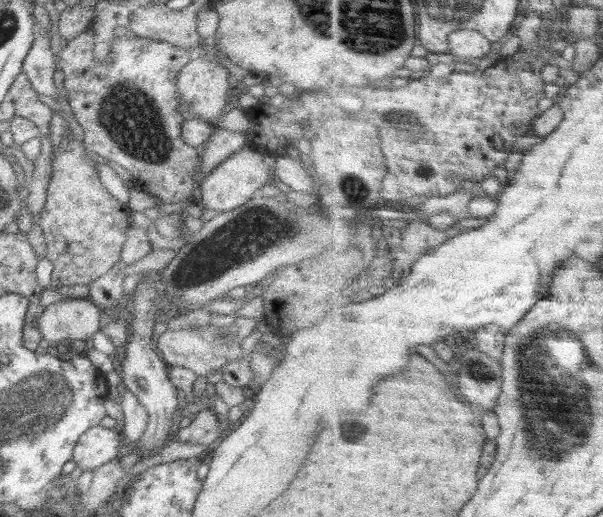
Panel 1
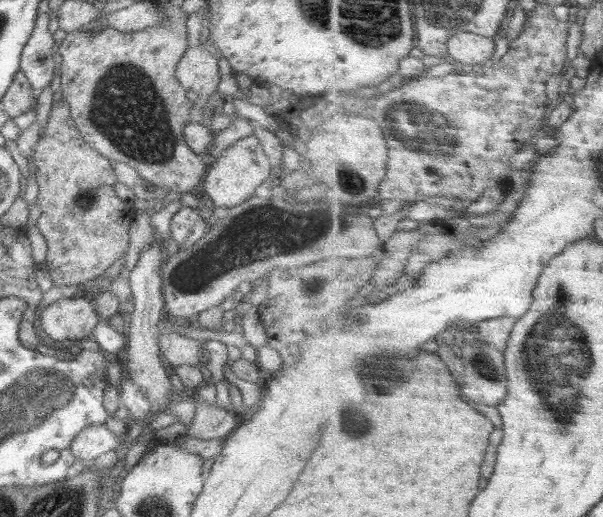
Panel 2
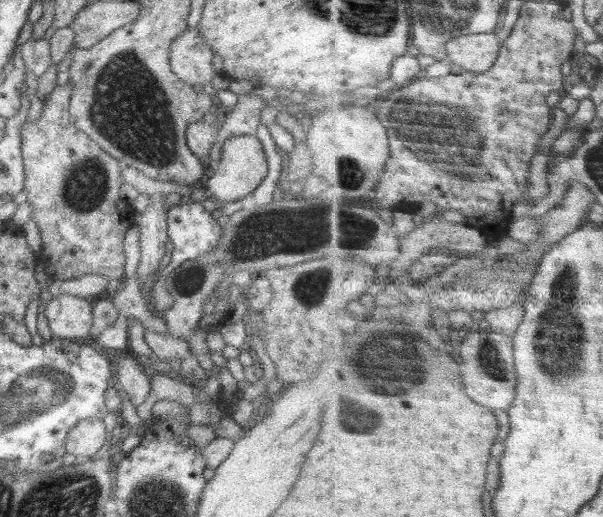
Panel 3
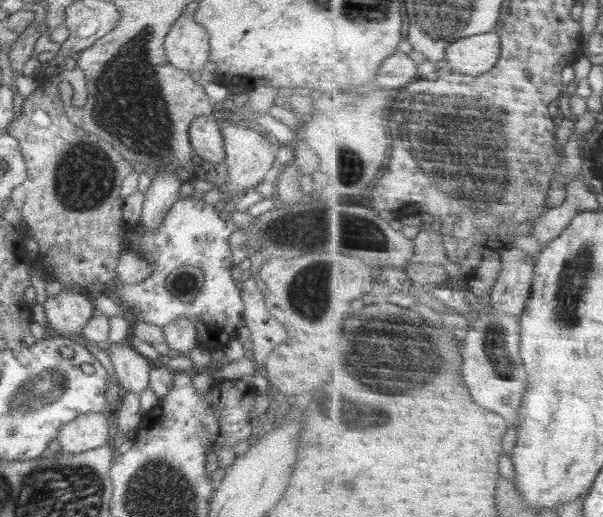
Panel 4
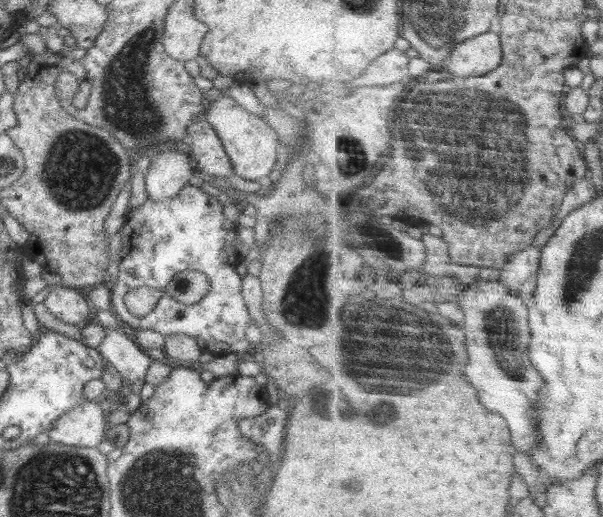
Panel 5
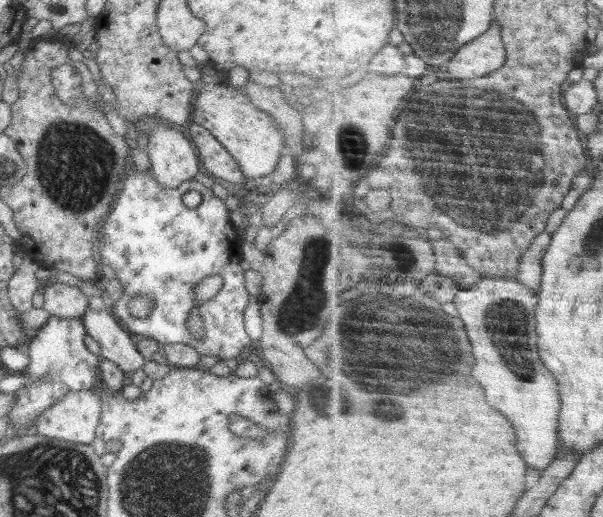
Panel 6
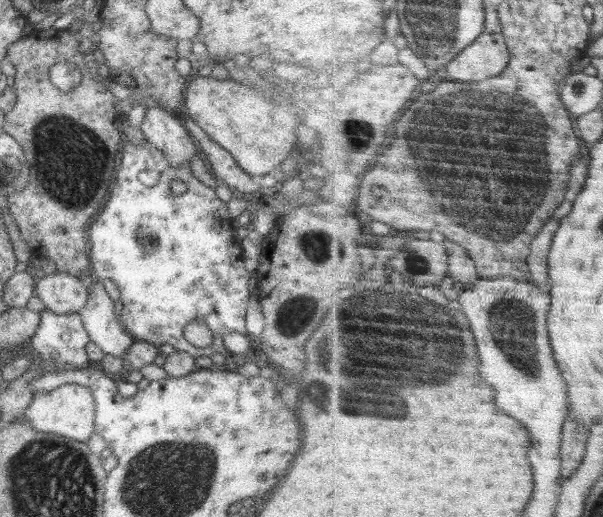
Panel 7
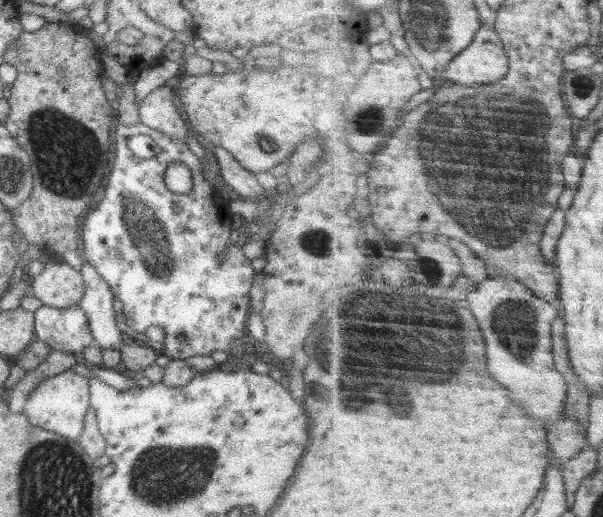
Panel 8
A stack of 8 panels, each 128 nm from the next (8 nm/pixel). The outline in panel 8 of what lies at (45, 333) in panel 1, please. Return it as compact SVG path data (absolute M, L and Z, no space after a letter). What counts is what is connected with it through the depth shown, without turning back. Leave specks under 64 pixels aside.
M51 259L30 284L30 294L43 305L54 308L78 305L85 291L81 271L60 260Z

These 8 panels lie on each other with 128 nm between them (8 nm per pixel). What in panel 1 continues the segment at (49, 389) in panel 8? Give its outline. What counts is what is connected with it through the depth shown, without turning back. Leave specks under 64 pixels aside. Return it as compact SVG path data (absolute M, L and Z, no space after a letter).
M96 425L86 430L73 448L78 468L96 470L98 466L119 458L126 447L119 429Z

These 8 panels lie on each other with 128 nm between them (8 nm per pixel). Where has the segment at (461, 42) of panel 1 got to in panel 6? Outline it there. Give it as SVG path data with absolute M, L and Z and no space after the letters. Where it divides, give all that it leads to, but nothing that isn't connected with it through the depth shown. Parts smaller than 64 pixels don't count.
M492 26L484 38L469 42L447 64L448 76L456 79L475 79L492 74L503 68L508 60L508 52L502 40L502 28Z

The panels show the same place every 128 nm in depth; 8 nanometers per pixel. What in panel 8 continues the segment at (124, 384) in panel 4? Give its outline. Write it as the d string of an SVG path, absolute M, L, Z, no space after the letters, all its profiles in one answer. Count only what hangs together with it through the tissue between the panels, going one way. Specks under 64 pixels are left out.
M85 259L82 262L81 275L85 291L78 305L87 316L94 343L103 350L118 349L128 340L117 328L112 306L114 294L94 266Z

